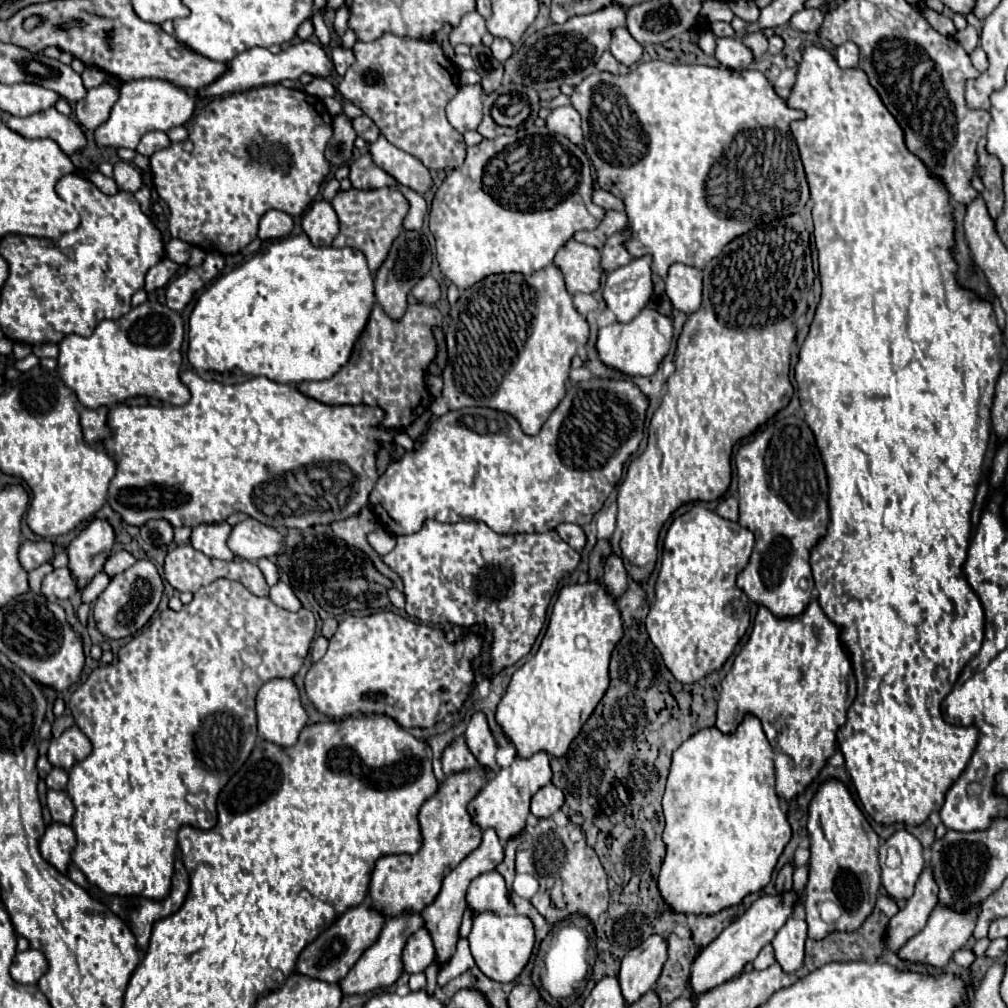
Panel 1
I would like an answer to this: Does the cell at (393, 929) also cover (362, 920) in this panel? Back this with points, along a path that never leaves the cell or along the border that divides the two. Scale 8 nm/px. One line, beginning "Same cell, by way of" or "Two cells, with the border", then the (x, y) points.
Two cells, with the border (338, 984), (359, 960), (359, 957), (375, 943), (385, 924), (386, 918)

